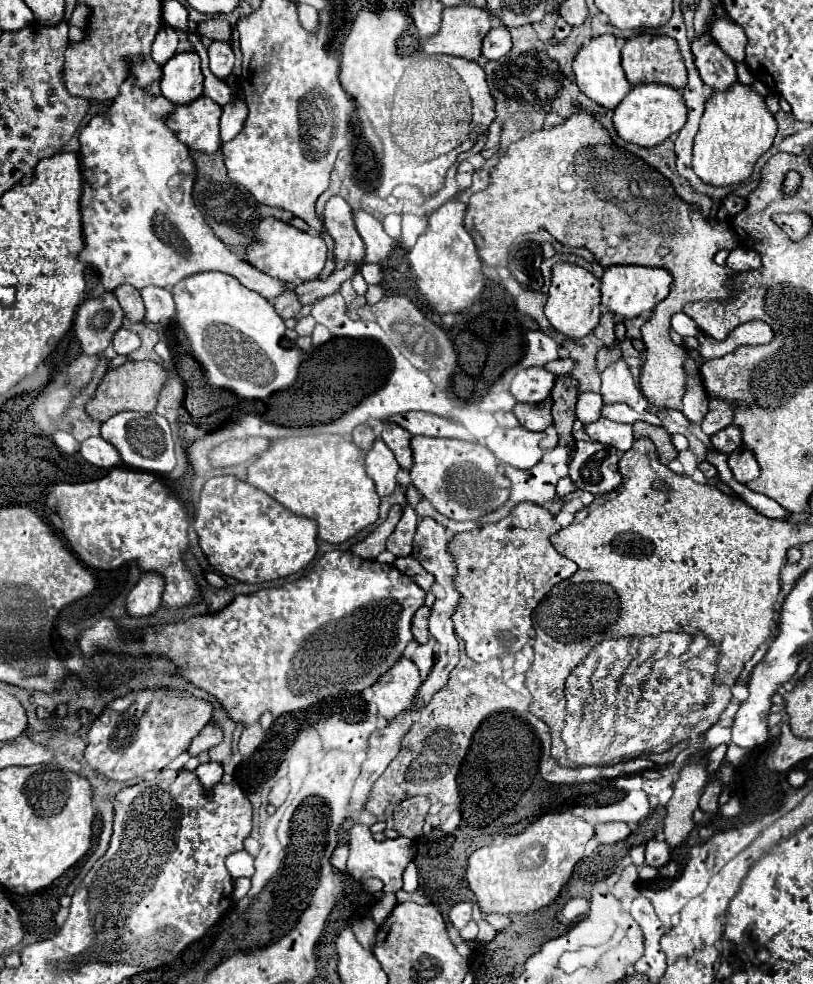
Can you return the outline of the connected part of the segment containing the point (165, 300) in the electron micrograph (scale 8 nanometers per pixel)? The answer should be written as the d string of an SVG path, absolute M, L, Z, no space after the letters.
M147 286L141 290L147 314L145 314L145 322L163 322L169 320L175 314L175 302L173 302L173 294L165 288L155 288L155 286Z

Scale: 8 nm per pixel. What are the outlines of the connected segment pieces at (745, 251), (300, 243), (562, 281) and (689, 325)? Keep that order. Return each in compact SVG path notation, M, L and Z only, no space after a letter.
M735 248L727 258L727 266L737 272L755 270L761 266L761 254L751 248Z
M267 216L259 222L259 226L253 234L253 242L245 250L245 260L247 260L247 264L255 266L257 270L261 270L273 278L279 278L289 284L299 284L299 282L315 280L321 274L325 260L327 260L327 246L319 234L297 230L295 226L291 226L287 222Z
M559 262L553 266L553 278L549 288L549 300L545 304L545 316L553 324L555 330L569 338L581 338L591 334L601 318L601 294L599 280L585 268L577 264Z
M679 312L677 316L671 318L671 328L679 332L681 336L699 336L701 334L699 326L687 314L683 314L683 312Z

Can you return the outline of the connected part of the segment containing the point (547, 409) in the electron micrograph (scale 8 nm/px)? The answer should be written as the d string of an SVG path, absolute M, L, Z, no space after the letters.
M547 398L547 402L537 402L537 404L517 402L513 408L513 414L517 416L517 420L521 422L523 428L541 432L547 426L551 426L551 422L553 422L551 420L551 404L553 404L551 398Z

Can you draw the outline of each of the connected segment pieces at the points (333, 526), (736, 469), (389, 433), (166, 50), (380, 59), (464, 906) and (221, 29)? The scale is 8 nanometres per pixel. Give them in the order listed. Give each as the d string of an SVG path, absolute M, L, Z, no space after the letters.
M341 434L277 438L269 450L265 450L253 464L249 464L247 482L263 490L271 498L275 498L279 504L289 508L293 514L315 520L319 540L325 540L331 544L339 544L339 542L353 538L357 532L373 524L379 514L379 496L375 492L373 480L365 472L365 452Z
M737 450L733 454L729 454L729 468L735 476L737 482L747 484L749 480L759 476L759 466L753 454L749 454L749 450Z
M383 422L383 432L381 432L383 442L391 448L395 458L402 469L405 464L413 464L413 454L411 454L411 434L407 430L401 430L401 426L393 422Z
M163 26L153 42L153 50L151 50L151 56L155 62L159 64L165 64L177 50L177 34L173 28L169 26Z
M395 10L359 12L341 50L339 80L345 92L355 100L355 104L367 112L373 130L383 144L383 172L377 194L381 198L387 198L397 184L411 184L417 186L425 198L431 198L443 188L445 174L455 164L457 156L461 152L467 152L475 144L479 134L487 132L489 124L495 118L493 112L495 100L489 94L483 68L473 60L447 54L439 56L427 56L421 52L409 56L397 54L391 42L393 16L405 16L405 14L397 14Z
M459 902L459 904L455 904L453 908L451 908L451 912L449 912L449 920L451 920L451 924L455 926L455 928L463 928L469 920L471 920L471 902Z
M209 18L207 22L199 24L199 34L211 40L231 44L231 24L225 18Z

